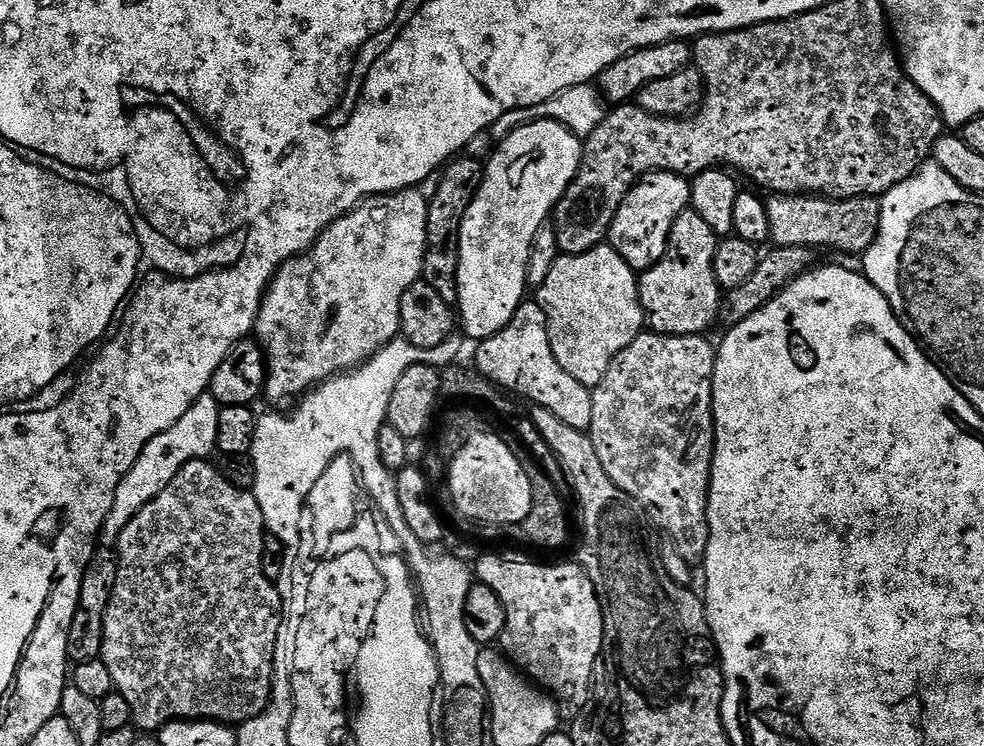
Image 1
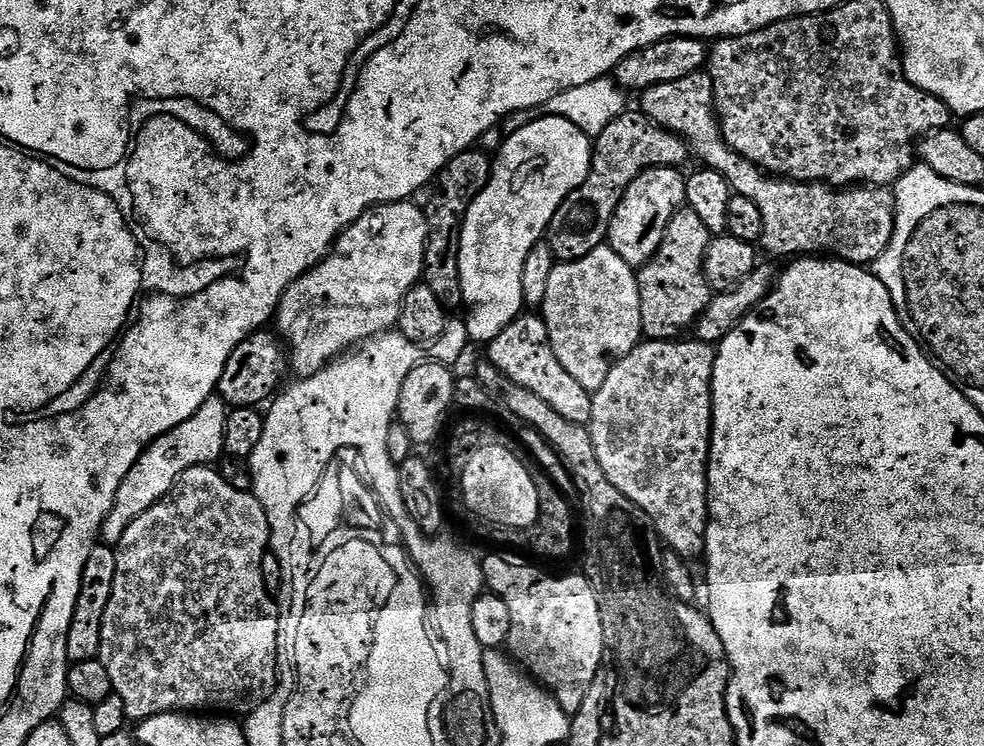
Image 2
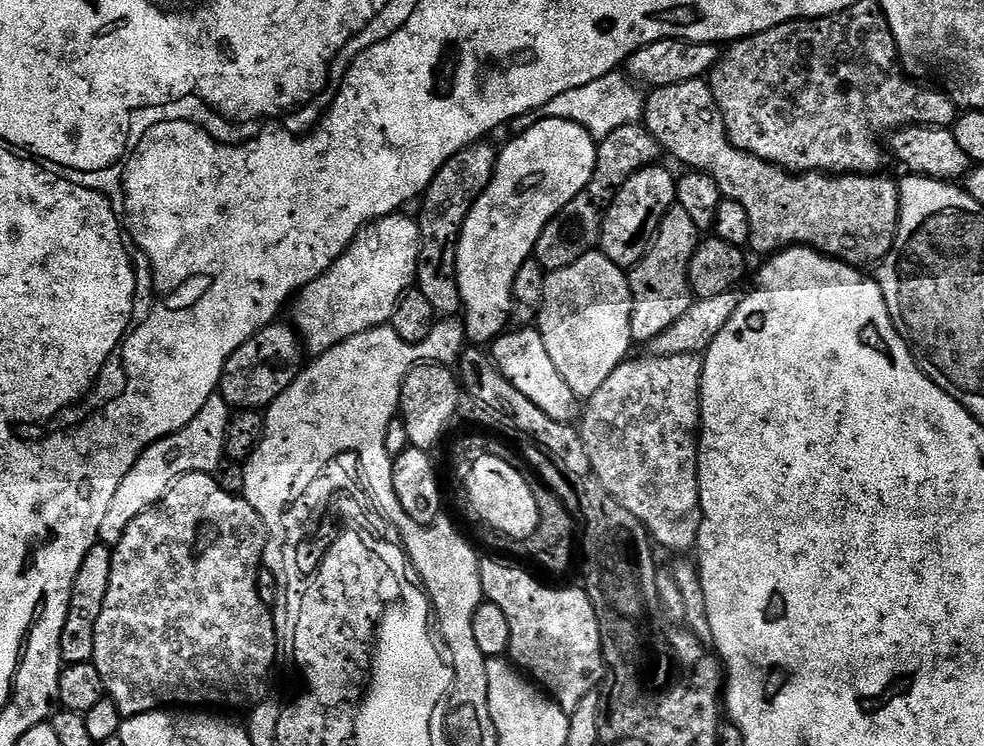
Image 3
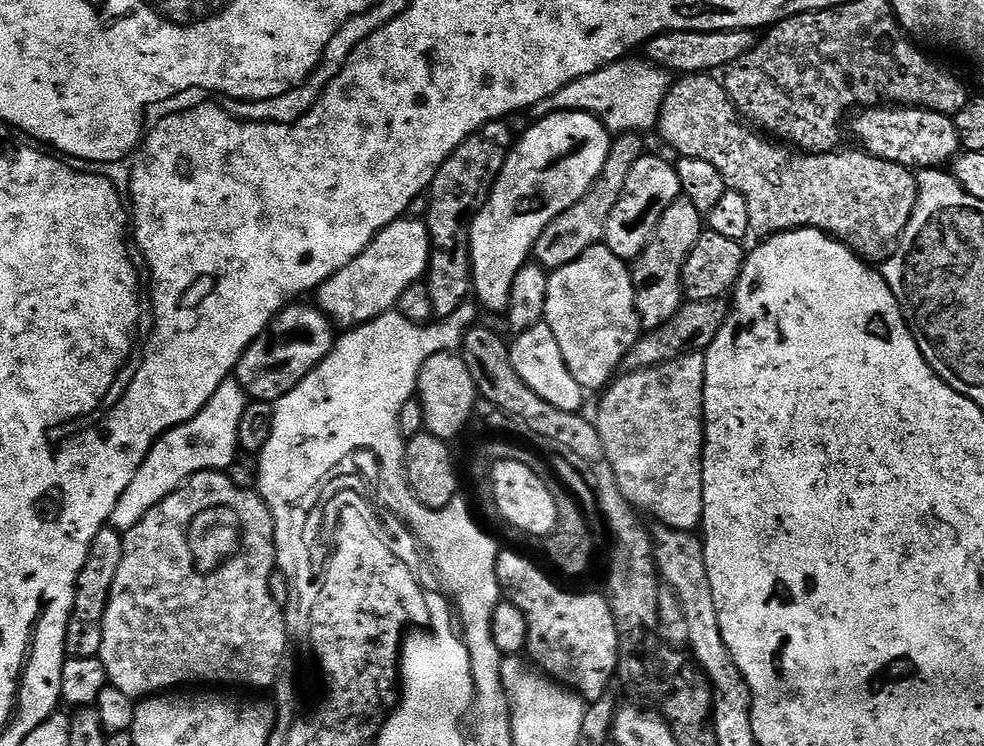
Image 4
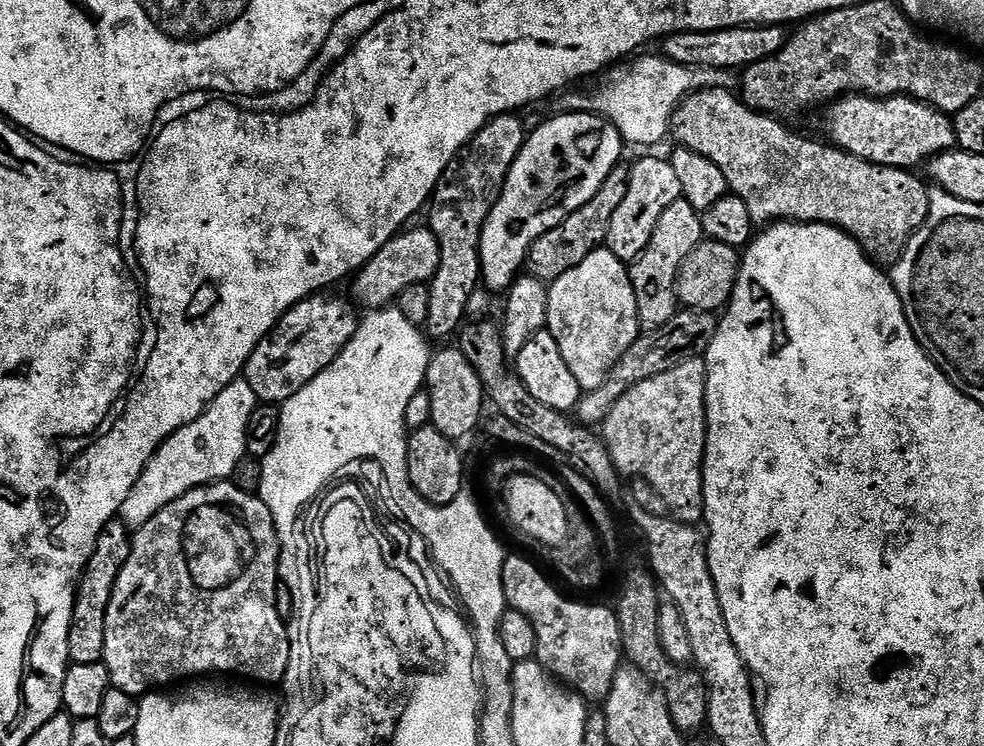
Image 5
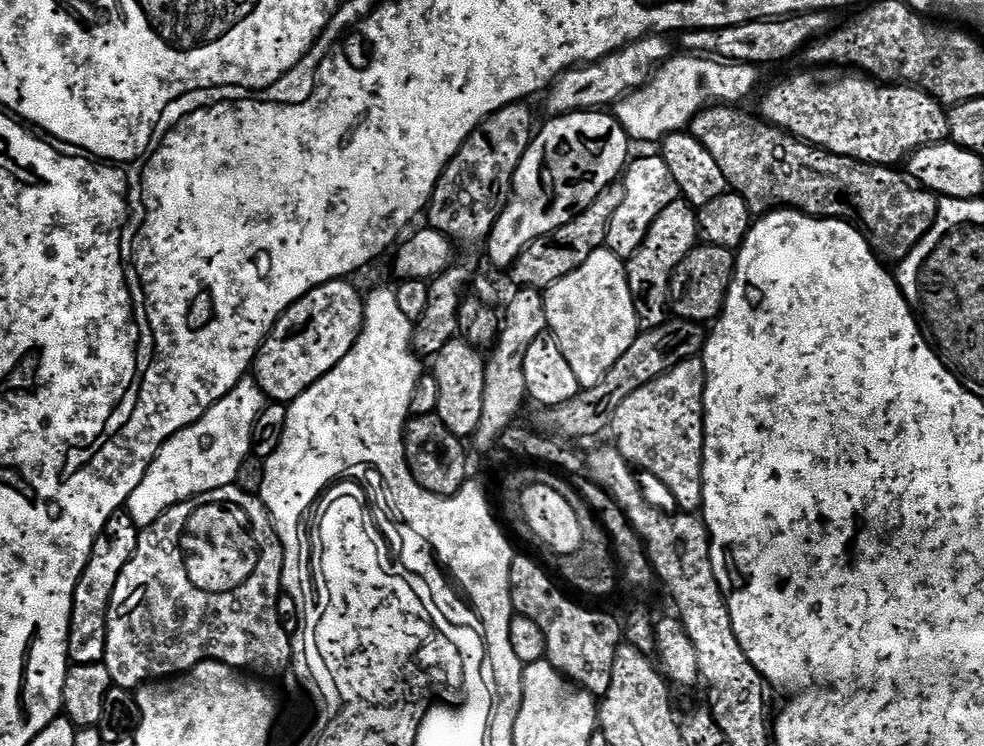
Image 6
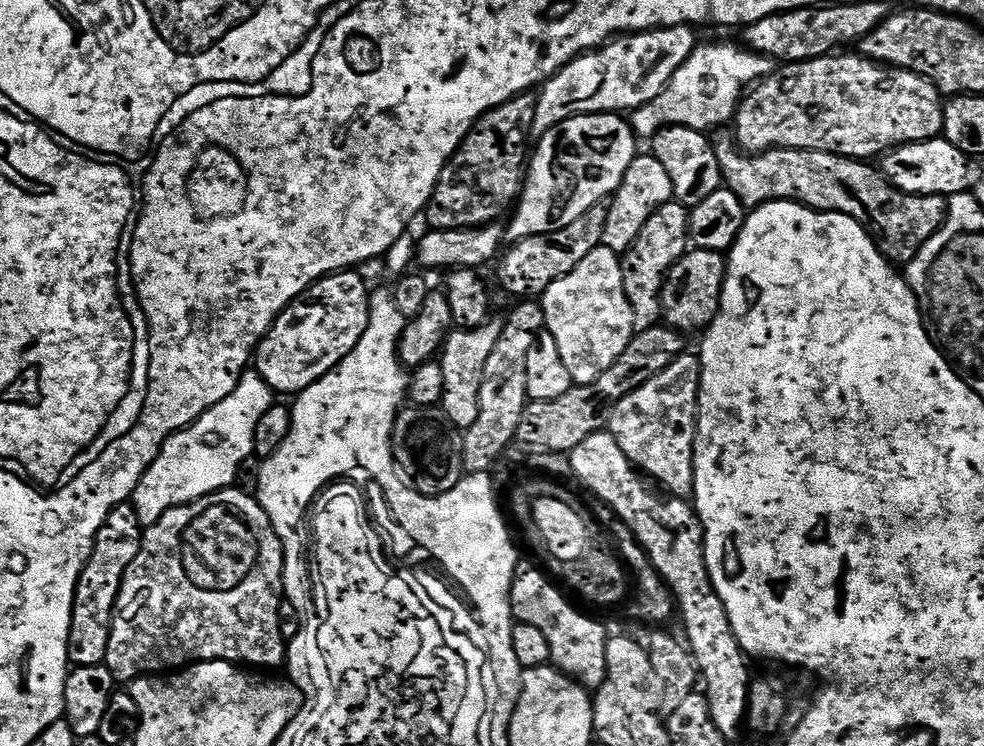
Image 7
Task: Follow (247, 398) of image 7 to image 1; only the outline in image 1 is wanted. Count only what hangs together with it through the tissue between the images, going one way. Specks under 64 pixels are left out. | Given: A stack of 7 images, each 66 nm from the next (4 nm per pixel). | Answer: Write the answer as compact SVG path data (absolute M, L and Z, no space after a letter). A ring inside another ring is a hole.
M211 394L199 396L194 406L190 406L190 410L186 410L186 414L182 414L182 418L178 418L178 422L170 426L170 430L158 434L145 446L132 469L122 478L114 494L114 506L102 529L102 544L105 549L112 550L119 545L122 530L126 530L128 523L154 497L162 494L162 490L166 490L170 482L174 482L174 478L186 465L193 464L196 460L207 461L208 455L216 452L218 414L221 407Z

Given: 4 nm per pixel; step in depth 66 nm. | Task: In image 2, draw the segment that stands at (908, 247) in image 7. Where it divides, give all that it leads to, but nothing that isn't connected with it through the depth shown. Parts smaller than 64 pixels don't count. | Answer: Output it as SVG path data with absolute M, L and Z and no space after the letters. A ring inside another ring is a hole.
M707 71L686 74L686 78L678 78L678 82L662 82L658 86L650 86L639 93L639 111L643 112L652 123L667 132L672 132L688 145L691 155L701 161L701 165L715 170L728 180L735 195L750 198L754 206L758 206L758 214L762 214L762 234L758 244L772 256L788 256L787 258L804 258L809 254L827 254L837 260L847 260L849 264L861 266L875 265L876 260L890 244L894 234L896 221L896 198L884 186L849 186L835 188L823 182L805 182L802 180L785 180L769 174L756 164L750 163L745 156L738 153L725 142L720 130L720 121L716 115L716 99L714 86Z

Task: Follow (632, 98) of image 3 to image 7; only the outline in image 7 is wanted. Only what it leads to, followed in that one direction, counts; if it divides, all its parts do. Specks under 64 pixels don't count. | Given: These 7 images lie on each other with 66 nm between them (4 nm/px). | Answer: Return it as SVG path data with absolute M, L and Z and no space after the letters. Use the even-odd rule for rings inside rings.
M701 43L690 54L690 58L682 62L682 66L670 78L668 87L658 94L658 98L654 98L650 104L643 104L631 113L630 123L633 132L637 137L651 138L664 128L686 126L707 133L708 128L719 129L724 126L719 124L724 124L727 120L729 123L734 112L731 107L728 109L728 100L739 101L742 96L740 87L743 84L755 85L765 71L765 57L751 50L743 51L739 52L732 44Z

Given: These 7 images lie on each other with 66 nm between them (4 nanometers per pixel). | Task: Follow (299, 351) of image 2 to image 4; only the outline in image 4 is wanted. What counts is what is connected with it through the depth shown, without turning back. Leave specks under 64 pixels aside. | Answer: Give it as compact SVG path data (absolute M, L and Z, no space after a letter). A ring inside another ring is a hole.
M401 218L394 221L390 226L386 226L376 235L376 239L350 262L350 266L342 266L338 274L334 274L325 284L321 284L318 289L318 307L333 325L341 329L351 330L361 324L369 324L374 318L385 316L386 313L393 311L396 304L402 298L402 294L411 284L421 283L425 279L428 271L428 258L432 254L432 243L428 237L428 226L423 219L408 220Z

